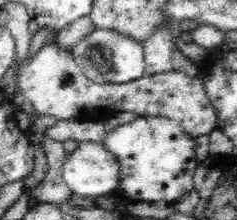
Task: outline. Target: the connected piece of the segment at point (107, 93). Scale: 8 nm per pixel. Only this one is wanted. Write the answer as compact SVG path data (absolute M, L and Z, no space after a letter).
M56 43L43 46L29 60L20 75L20 87L39 114L55 116L59 121L106 121L116 113L133 112L138 116L170 118L193 139L203 134L209 135L218 125L218 112L199 76L187 76L185 72L173 70L155 76L146 75L126 84L95 85L83 75L70 52Z

